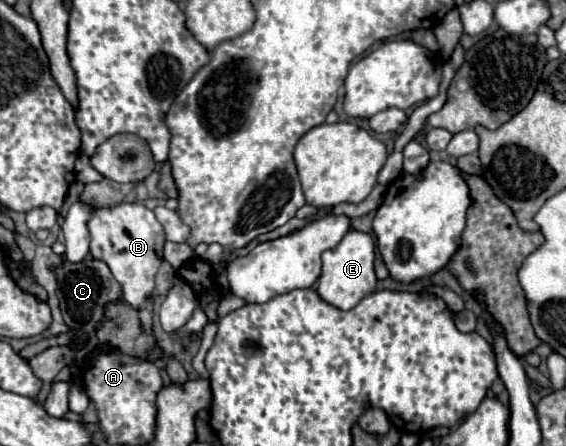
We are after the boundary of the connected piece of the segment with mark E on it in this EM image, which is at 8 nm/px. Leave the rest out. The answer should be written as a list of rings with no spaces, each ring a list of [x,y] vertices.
[[[349,230],[341,244],[333,250],[321,254],[321,276],[317,280],[317,294],[327,304],[333,304],[339,310],[351,310],[359,300],[375,290],[377,276],[373,270],[375,260],[375,244],[369,234],[359,230]]]

